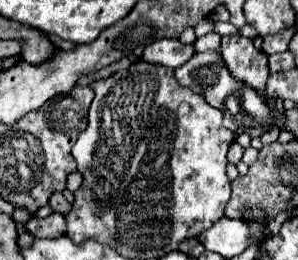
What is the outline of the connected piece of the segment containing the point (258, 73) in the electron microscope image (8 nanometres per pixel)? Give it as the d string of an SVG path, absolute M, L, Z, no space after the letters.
M241 33L225 35L221 39L221 55L235 79L255 87L259 93L265 89L265 81L269 75L267 55L253 47L253 39L243 37Z

